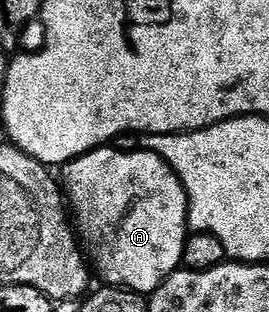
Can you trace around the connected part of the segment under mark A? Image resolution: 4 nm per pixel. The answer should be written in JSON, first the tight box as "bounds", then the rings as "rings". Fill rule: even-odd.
{"bounds":[60,146,188,294],"rings":[[[103,146],[95,148],[92,152],[86,152],[82,156],[77,156],[69,164],[65,165],[61,172],[60,184],[64,189],[69,211],[72,213],[73,223],[76,225],[76,235],[85,255],[92,261],[93,271],[95,273],[98,271],[106,279],[105,283],[107,285],[139,294],[152,294],[170,275],[179,271],[188,235],[188,201],[180,178],[170,169],[170,165],[165,160],[161,160],[155,152],[149,150],[143,150],[143,152],[117,152],[114,146]]]}

